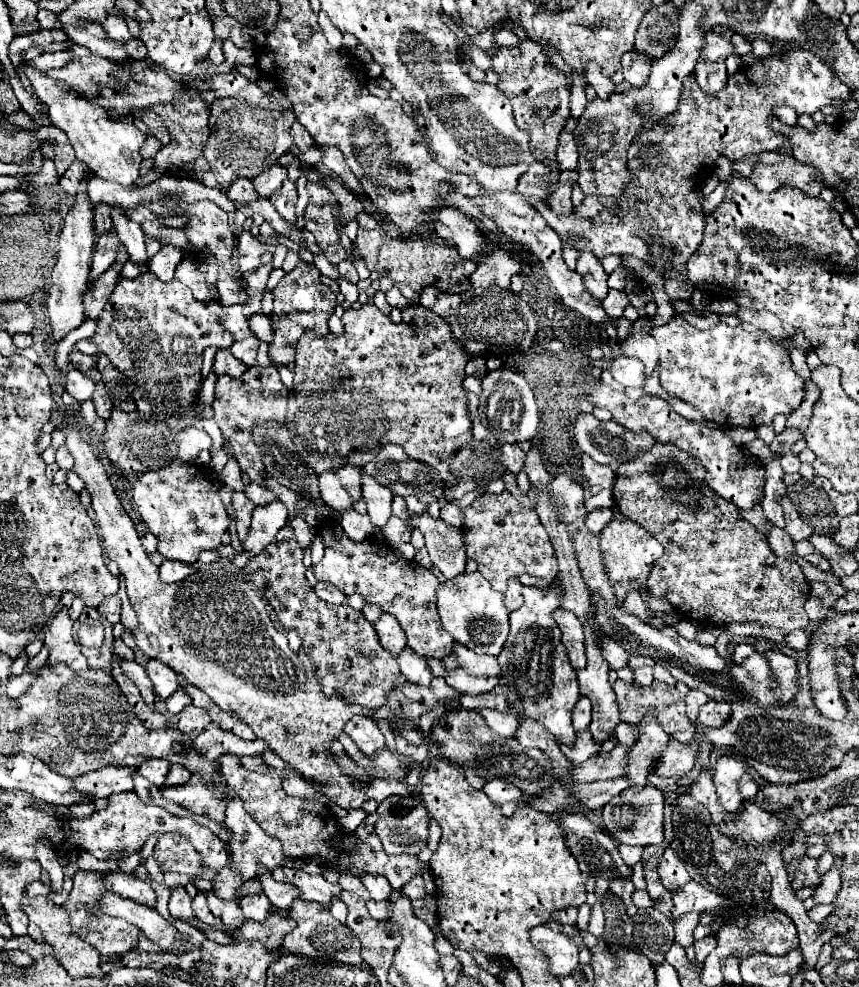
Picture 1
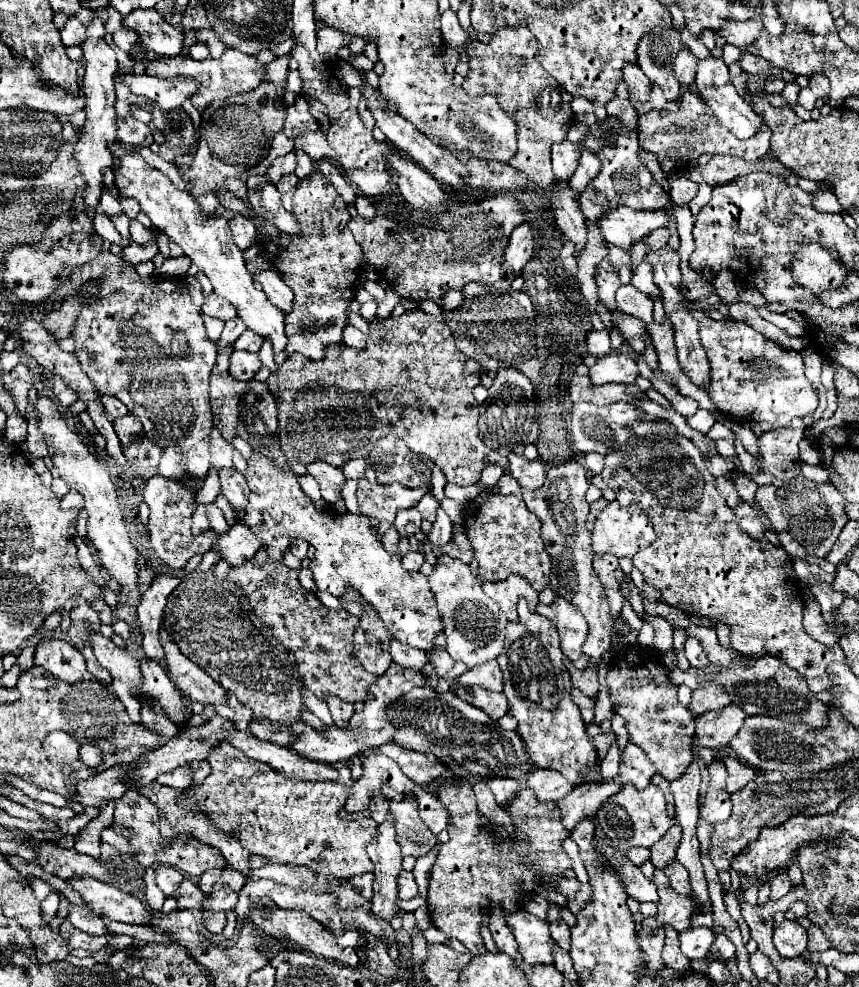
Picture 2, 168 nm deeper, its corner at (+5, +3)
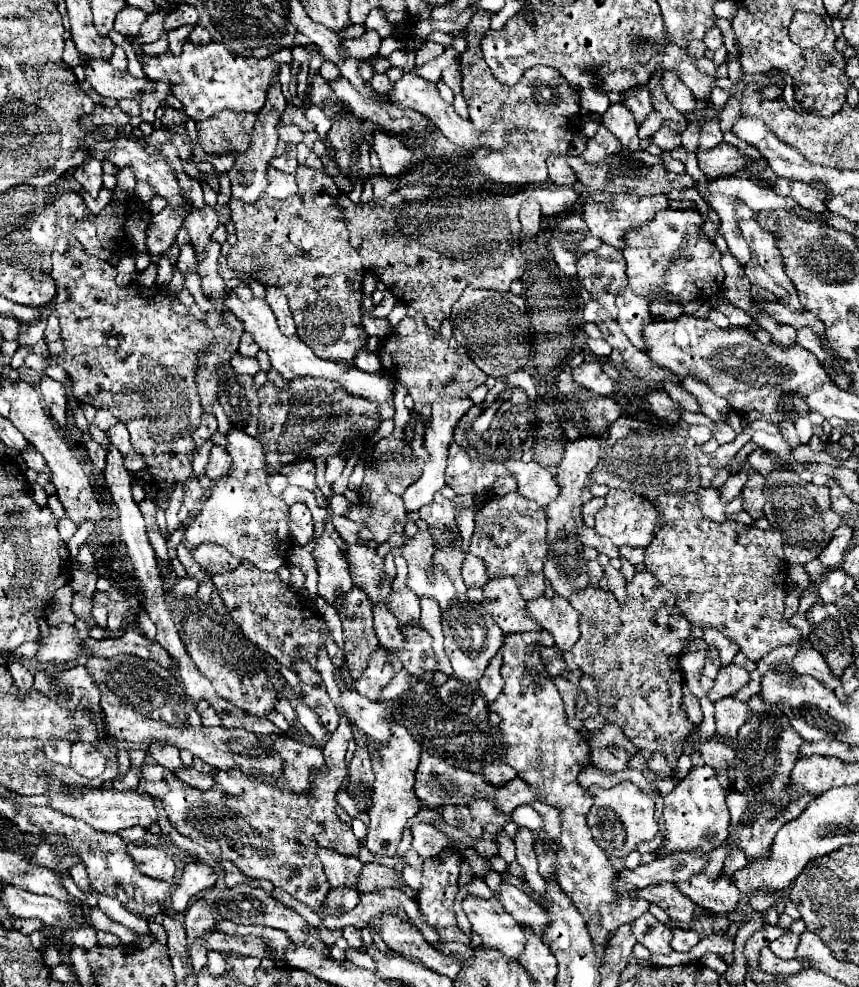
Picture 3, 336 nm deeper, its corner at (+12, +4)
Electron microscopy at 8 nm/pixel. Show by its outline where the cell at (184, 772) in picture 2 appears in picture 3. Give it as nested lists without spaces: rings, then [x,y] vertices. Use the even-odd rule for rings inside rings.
[[[184,767],[178,773],[174,773],[180,781],[184,781],[186,785],[198,787],[198,789],[210,789],[212,787],[212,773],[198,773],[194,767]]]

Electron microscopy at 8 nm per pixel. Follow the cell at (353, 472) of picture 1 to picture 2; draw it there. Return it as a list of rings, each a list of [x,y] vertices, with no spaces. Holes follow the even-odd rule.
[[[319,460],[319,462],[311,462],[307,466],[307,474],[311,474],[319,482],[319,490],[321,490],[323,500],[329,502],[329,504],[335,504],[337,498],[339,498],[337,494],[341,492],[343,484],[345,484],[341,470]]]

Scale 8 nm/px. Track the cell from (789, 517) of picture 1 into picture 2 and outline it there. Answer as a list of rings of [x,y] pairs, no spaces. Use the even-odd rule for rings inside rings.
[[[773,484],[760,486],[756,492],[756,500],[769,519],[771,528],[778,532],[787,532],[789,522],[777,500],[777,488]]]

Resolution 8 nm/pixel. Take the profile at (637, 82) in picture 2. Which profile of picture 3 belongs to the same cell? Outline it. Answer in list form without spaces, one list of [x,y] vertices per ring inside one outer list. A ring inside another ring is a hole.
[[[638,85],[630,91],[624,93],[624,105],[634,113],[636,123],[640,125],[646,115],[652,111],[652,97],[650,97],[650,89],[646,85]]]

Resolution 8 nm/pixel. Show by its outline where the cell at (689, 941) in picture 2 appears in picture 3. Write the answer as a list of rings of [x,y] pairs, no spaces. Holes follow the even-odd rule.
[[[674,929],[674,937],[670,941],[672,949],[678,953],[688,953],[696,943],[700,941],[700,933],[692,931],[692,929]]]

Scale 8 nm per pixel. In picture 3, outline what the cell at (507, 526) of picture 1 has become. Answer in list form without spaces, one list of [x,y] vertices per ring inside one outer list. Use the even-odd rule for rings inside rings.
[[[506,493],[502,497],[488,497],[476,511],[476,529],[470,539],[470,553],[484,561],[490,579],[512,577],[526,601],[544,593],[542,561],[548,553],[546,547],[546,515],[540,505],[520,497],[520,493]]]

